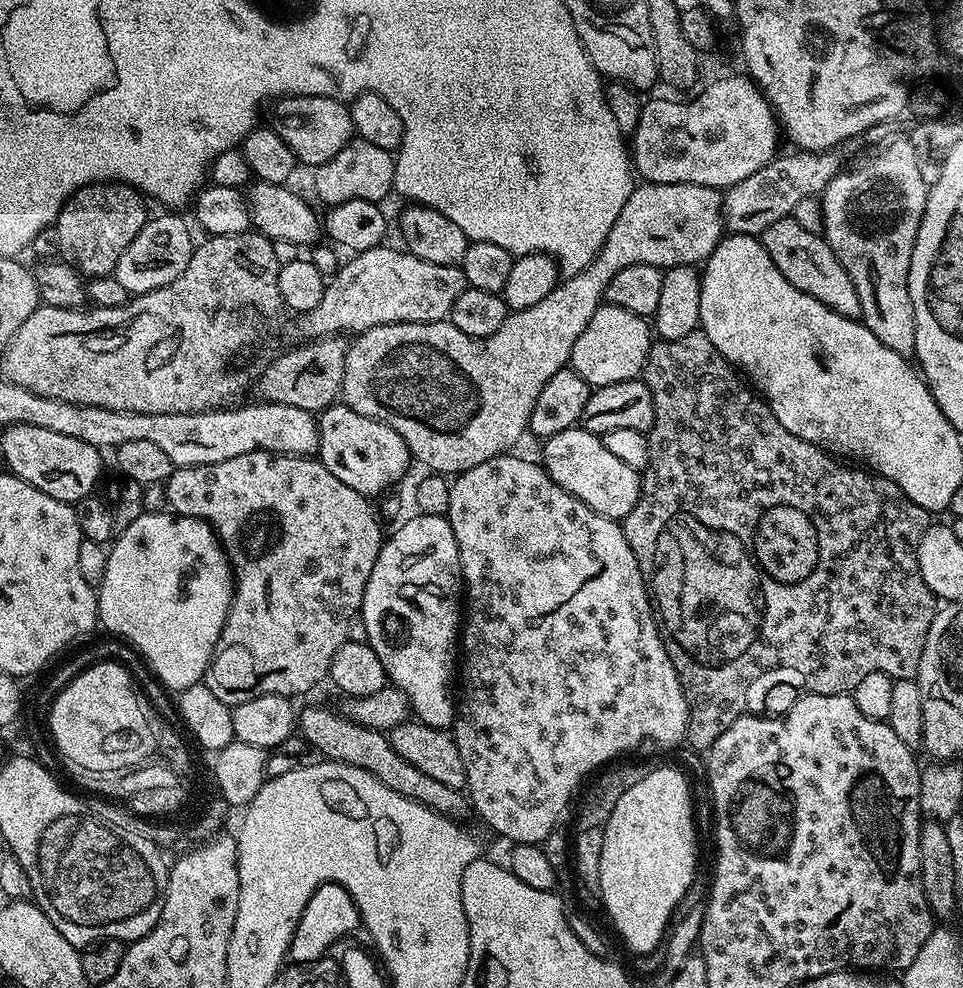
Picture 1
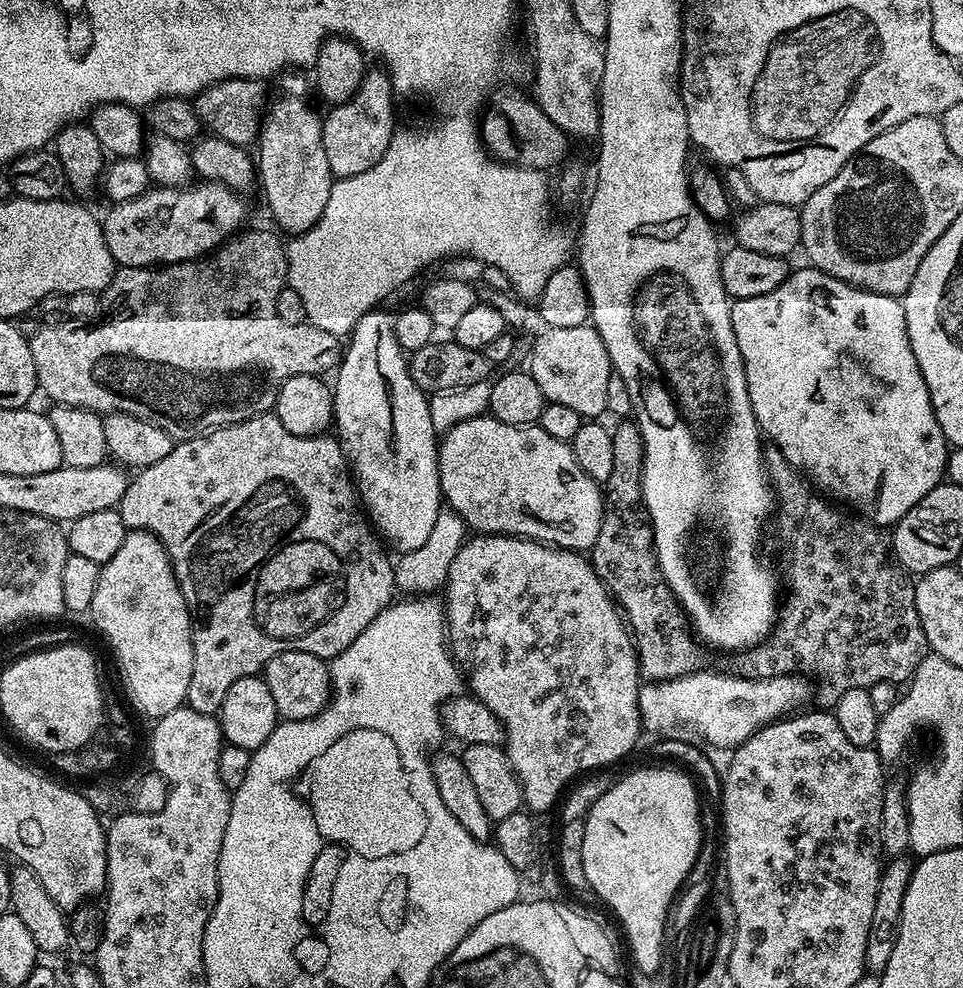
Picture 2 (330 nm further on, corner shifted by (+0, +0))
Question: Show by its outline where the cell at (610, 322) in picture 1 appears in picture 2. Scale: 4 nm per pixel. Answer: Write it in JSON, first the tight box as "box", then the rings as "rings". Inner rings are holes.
{"box":[526,323,614,418],"rings":[[[591,323],[582,326],[562,326],[561,328],[545,327],[544,333],[532,344],[532,357],[526,364],[527,371],[531,372],[534,382],[538,382],[538,390],[542,390],[545,401],[550,404],[570,406],[581,418],[600,418],[608,412],[606,402],[606,385],[614,375],[610,354],[606,354],[606,346],[602,338]]]}

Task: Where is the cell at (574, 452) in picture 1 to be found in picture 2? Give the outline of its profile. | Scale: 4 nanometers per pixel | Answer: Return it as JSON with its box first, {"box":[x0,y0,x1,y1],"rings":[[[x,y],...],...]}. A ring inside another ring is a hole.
{"box":[438,414,604,553],"rings":[[[485,414],[458,422],[443,433],[438,447],[443,503],[456,512],[473,533],[521,536],[524,540],[537,540],[540,544],[569,548],[578,553],[594,546],[604,517],[604,493],[601,485],[592,480],[582,466],[578,466],[578,458],[574,458],[569,441],[546,434],[539,423],[507,424],[491,414]]]}

